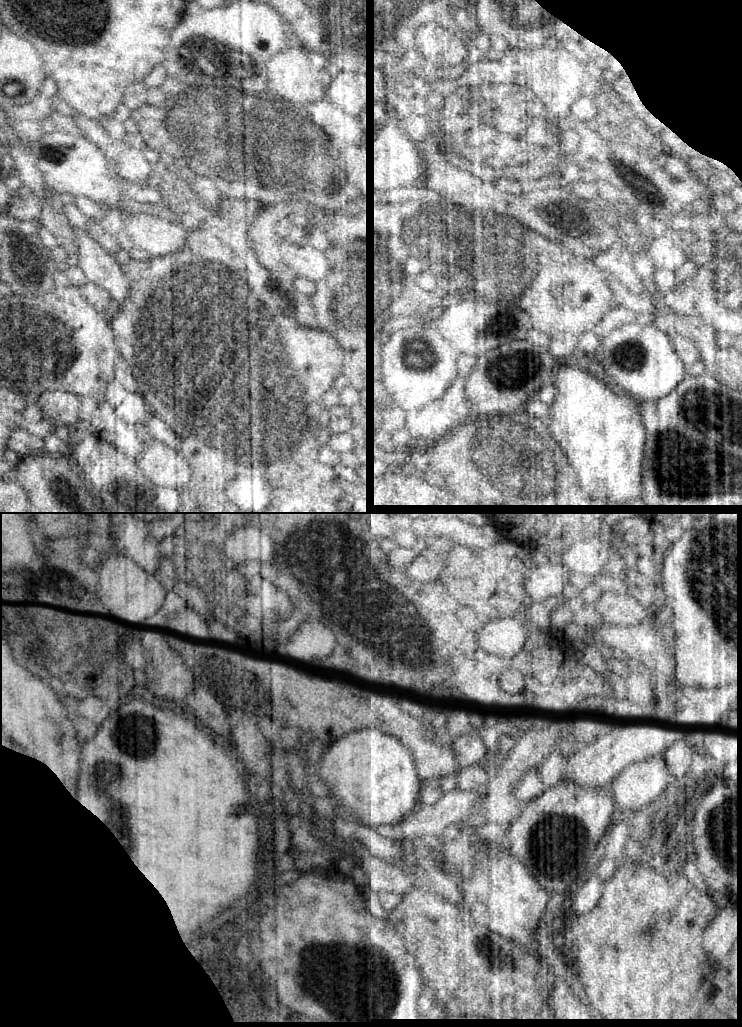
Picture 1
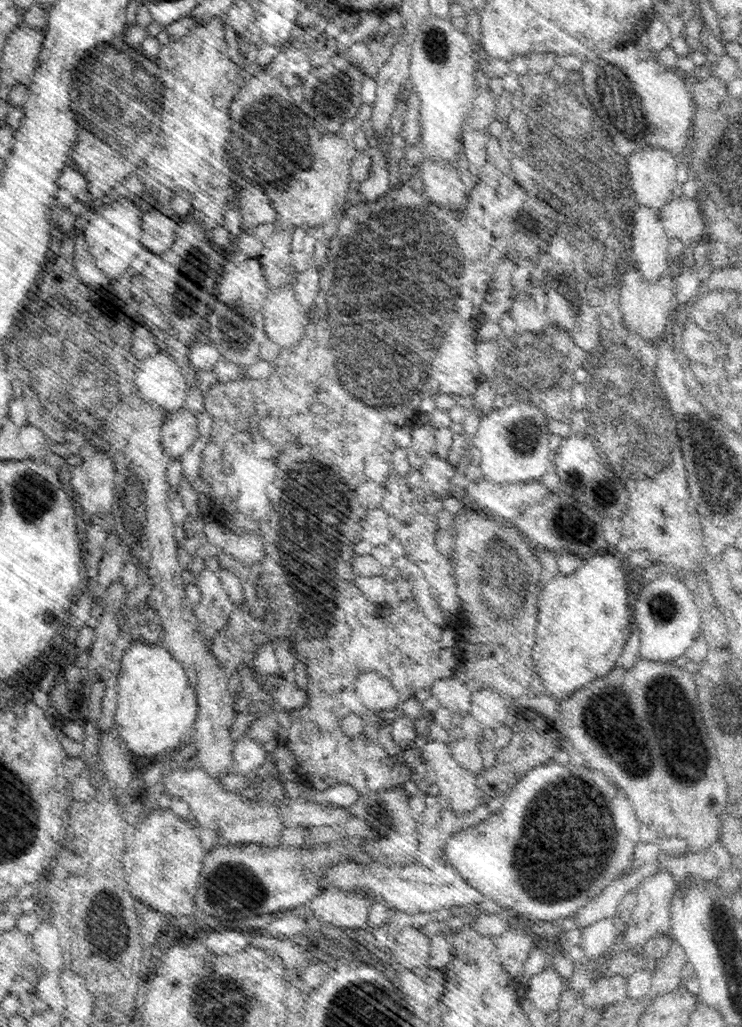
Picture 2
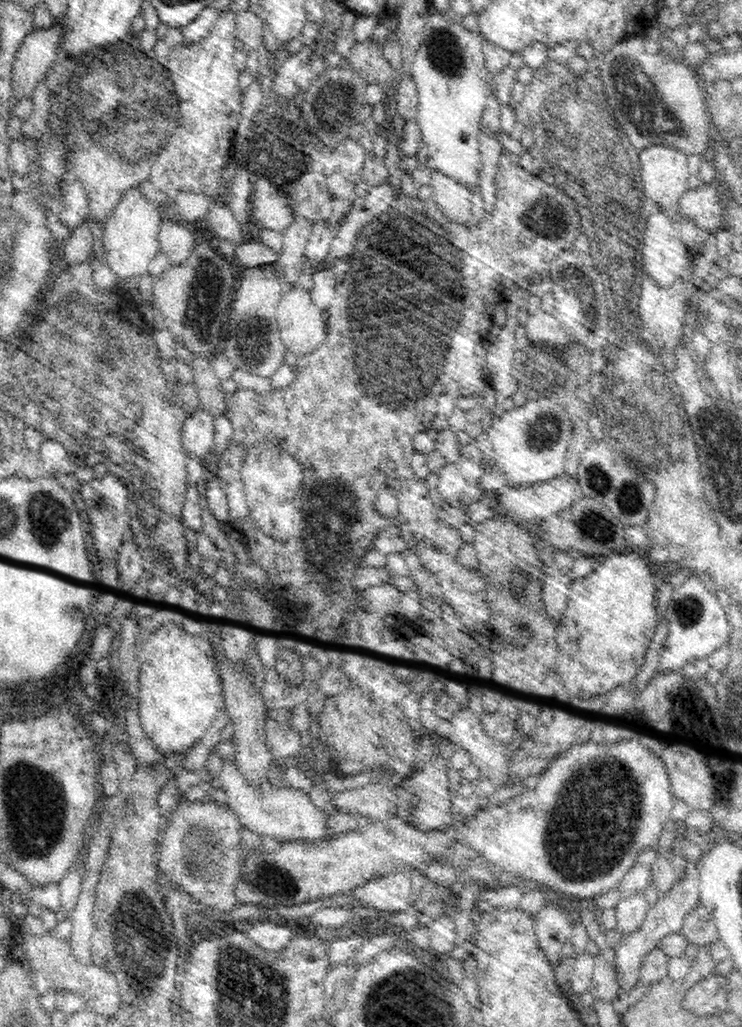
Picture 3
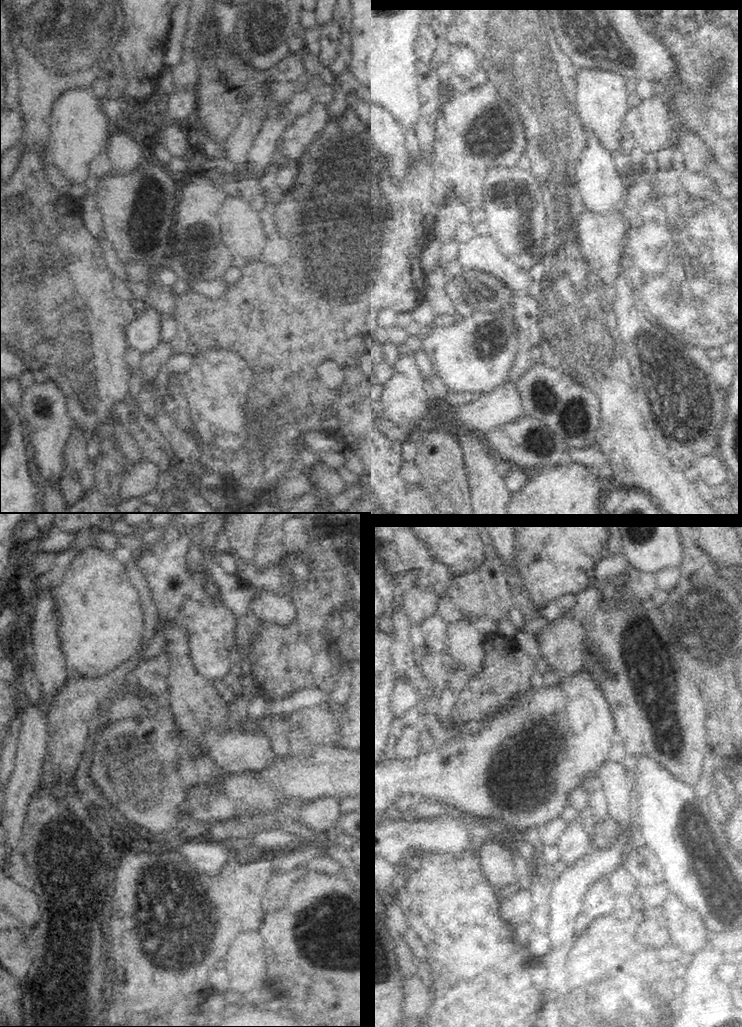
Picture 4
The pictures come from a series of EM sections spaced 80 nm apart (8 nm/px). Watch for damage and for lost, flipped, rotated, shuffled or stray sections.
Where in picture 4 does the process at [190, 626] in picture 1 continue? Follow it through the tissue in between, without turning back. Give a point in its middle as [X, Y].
[143, 335]

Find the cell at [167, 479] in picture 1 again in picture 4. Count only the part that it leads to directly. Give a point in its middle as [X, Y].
[242, 230]

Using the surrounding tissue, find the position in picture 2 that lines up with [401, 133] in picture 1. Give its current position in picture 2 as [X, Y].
[670, 287]

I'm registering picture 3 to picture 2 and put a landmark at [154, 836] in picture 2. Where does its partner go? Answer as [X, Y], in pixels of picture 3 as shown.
[186, 833]

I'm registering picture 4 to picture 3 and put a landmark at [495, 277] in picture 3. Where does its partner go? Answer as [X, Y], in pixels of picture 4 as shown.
[432, 198]

